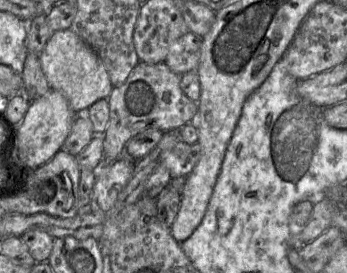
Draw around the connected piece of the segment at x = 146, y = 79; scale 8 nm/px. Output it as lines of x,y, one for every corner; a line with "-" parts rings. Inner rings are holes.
139,61
126,81
114,86
108,99
110,119
103,133
104,152
101,165
111,165
125,153
127,143
147,129
169,131
181,129
195,122
198,105
185,95
180,86
181,75
172,71
165,62
146,63

